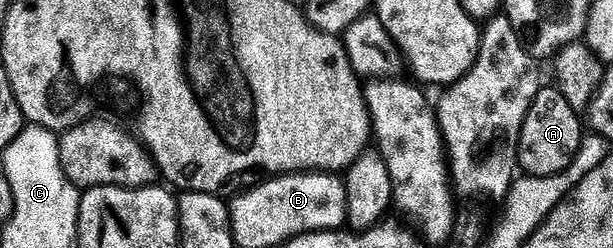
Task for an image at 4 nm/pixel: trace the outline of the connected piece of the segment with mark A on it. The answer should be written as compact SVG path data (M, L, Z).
M548 85L540 88L529 113L518 145L518 168L526 175L552 176L561 172L572 163L580 149L580 142L585 134L585 127L569 101L562 97L558 88Z

